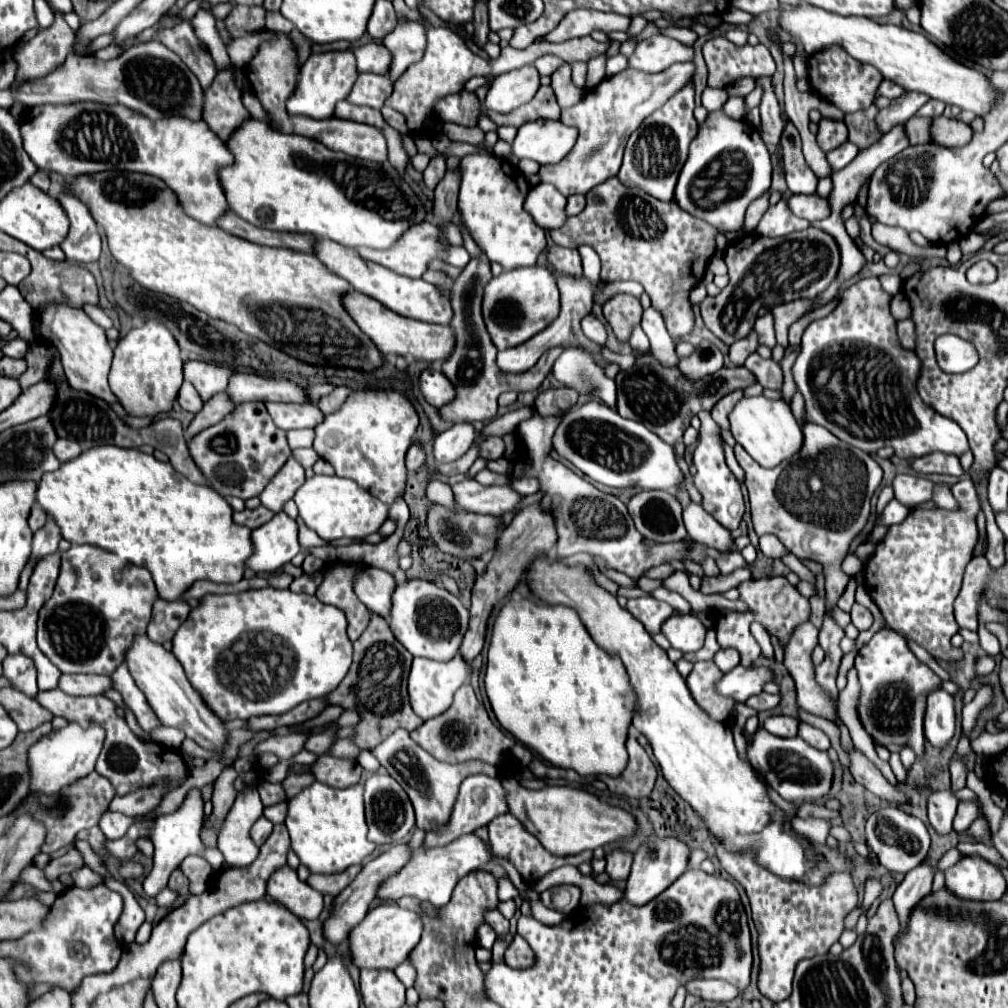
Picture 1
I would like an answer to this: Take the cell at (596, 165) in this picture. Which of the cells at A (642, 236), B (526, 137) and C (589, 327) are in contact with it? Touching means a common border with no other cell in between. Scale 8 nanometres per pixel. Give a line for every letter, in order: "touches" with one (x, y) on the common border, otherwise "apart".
A: touches (601, 182)
B: touches (571, 147)
C: apart

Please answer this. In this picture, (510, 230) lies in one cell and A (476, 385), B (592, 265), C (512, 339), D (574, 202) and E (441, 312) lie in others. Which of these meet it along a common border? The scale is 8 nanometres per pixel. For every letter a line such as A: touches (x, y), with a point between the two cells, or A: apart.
A: touches (486, 256)
B: apart
C: touches (519, 266)
D: apart
E: apart

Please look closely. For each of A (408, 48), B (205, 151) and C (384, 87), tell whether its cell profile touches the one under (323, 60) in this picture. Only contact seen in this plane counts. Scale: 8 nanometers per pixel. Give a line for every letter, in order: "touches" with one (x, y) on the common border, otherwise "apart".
A: apart
B: apart
C: touches (352, 86)

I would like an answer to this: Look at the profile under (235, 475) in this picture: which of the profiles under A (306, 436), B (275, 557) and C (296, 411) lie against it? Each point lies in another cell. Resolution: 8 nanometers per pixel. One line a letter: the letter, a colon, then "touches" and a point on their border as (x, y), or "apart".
A: touches (287, 441)
B: apart
C: touches (272, 420)

